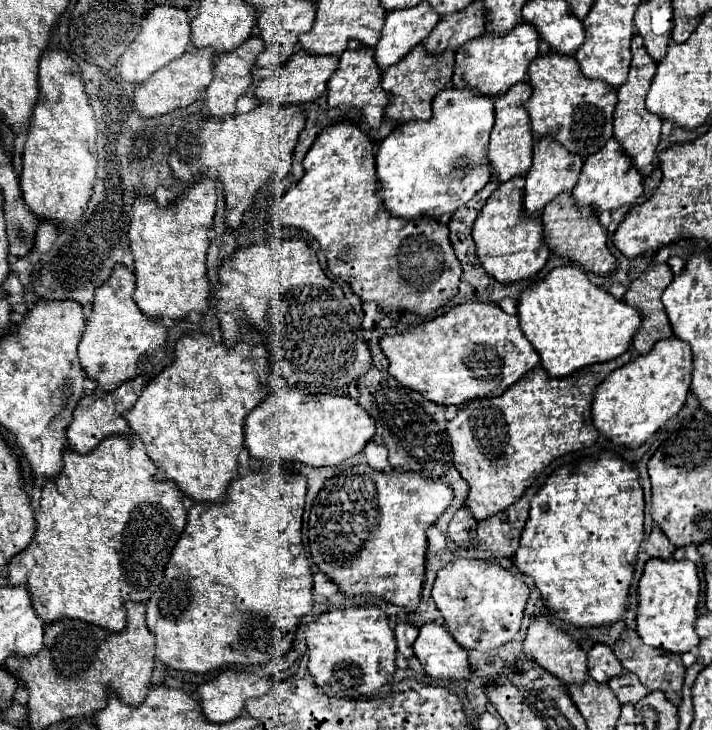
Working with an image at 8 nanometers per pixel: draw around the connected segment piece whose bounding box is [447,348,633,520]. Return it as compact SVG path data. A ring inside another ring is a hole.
M633 348L627 350L623 356L617 356L601 364L585 366L565 378L551 378L541 366L537 366L521 380L517 380L511 388L507 388L501 396L477 398L459 408L457 416L451 422L447 422L447 432L453 446L455 468L471 488L467 496L467 506L473 512L475 520L489 518L495 512L501 512L501 508L507 508L513 502L517 502L525 494L529 484L533 484L537 474L545 466L549 466L555 458L571 450L581 450L595 444L599 432L593 428L593 422L591 422L593 390L597 388L597 384L601 384L601 380L605 380L605 376L609 376L619 366L627 364L631 356L633 356Z

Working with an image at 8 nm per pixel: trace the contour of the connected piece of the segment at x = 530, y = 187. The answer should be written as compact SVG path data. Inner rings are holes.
M553 136L539 138L535 142L535 148L533 148L533 166L525 176L525 180L527 180L527 184L525 184L525 208L527 208L527 212L539 212L555 196L559 196L563 192L571 192L573 186L577 184L581 168L583 168L583 158L579 154L573 154L567 148L563 148L559 144L559 140L555 140Z

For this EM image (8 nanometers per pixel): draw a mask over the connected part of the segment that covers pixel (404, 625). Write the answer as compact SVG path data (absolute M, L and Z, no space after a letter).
M397 622L393 632L397 638L397 652L401 652L403 656L413 656L413 642L415 642L419 630L409 622Z

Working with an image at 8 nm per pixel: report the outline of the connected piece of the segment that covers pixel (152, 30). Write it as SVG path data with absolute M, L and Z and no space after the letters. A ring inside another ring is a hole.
M159 4L155 6L141 24L141 32L137 38L129 44L129 48L119 58L119 74L123 80L131 84L143 84L153 72L161 70L169 62L177 60L185 54L185 50L191 48L191 18L185 8L175 8L171 4Z

